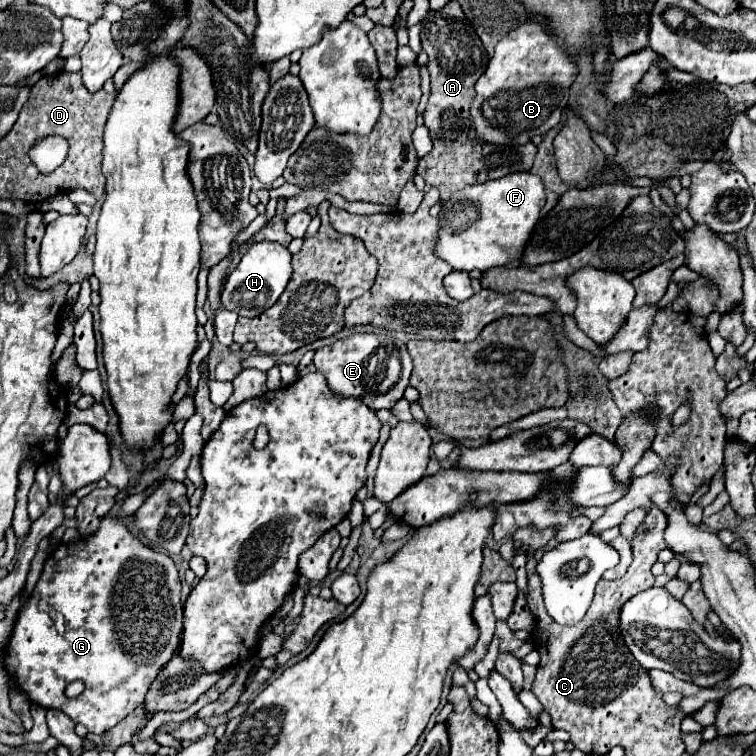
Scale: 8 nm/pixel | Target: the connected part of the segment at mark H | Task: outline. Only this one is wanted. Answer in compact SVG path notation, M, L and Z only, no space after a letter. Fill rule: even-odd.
M254 242L248 252L242 256L238 268L230 274L226 282L226 290L222 292L222 304L236 312L238 316L248 316L254 318L256 314L262 314L266 308L274 306L274 302L280 298L284 292L290 276L292 276L292 254L288 248L284 248L278 242Z

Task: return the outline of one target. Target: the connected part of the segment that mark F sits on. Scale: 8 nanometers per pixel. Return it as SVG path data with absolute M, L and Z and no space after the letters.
M516 172L500 180L466 186L458 190L452 200L442 204L434 254L462 272L484 272L516 262L522 258L524 246L528 244L545 202L544 184L530 172Z

